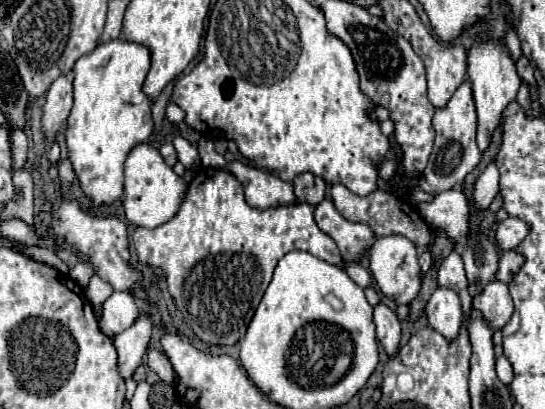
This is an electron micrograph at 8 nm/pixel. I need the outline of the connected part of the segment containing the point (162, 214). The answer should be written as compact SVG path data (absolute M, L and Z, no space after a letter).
M144 142L132 148L132 152L126 158L124 164L124 208L126 208L126 218L132 226L142 226L142 228L156 228L164 222L168 222L180 208L184 196L186 196L188 184L184 182L182 176L178 176L168 164L164 164L160 152Z

